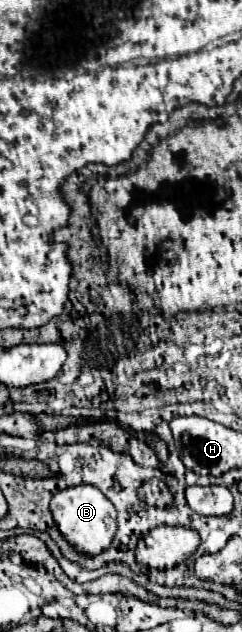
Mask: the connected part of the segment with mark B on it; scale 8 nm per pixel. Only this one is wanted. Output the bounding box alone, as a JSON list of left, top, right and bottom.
[51,485,117,557]

